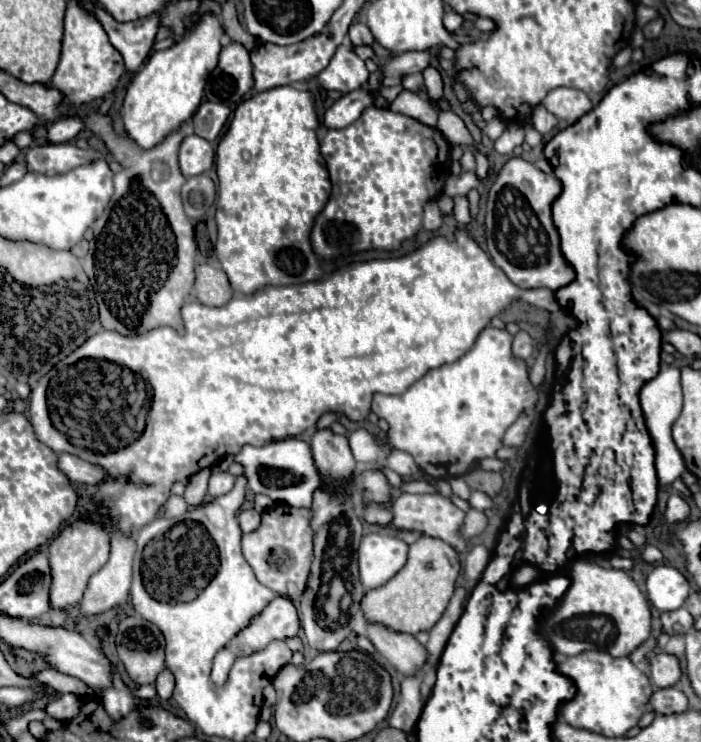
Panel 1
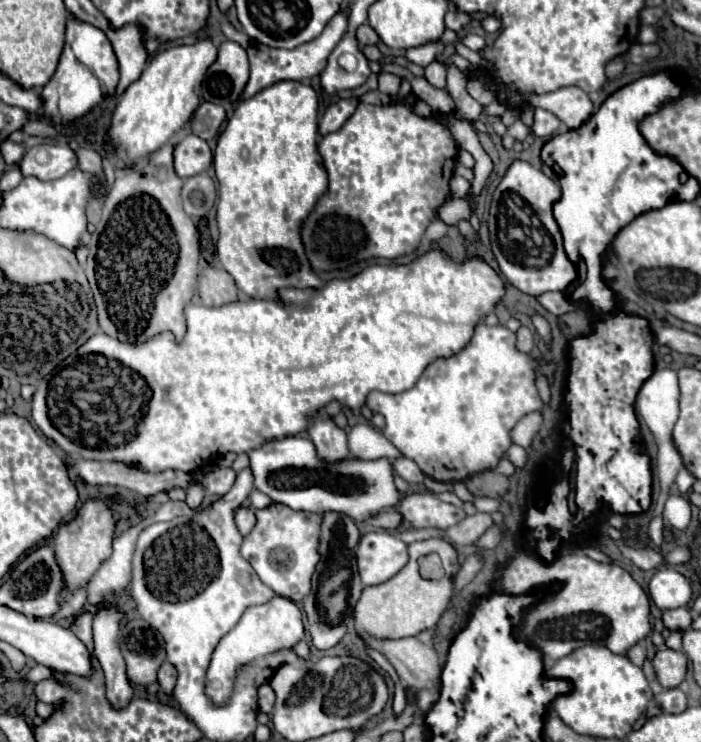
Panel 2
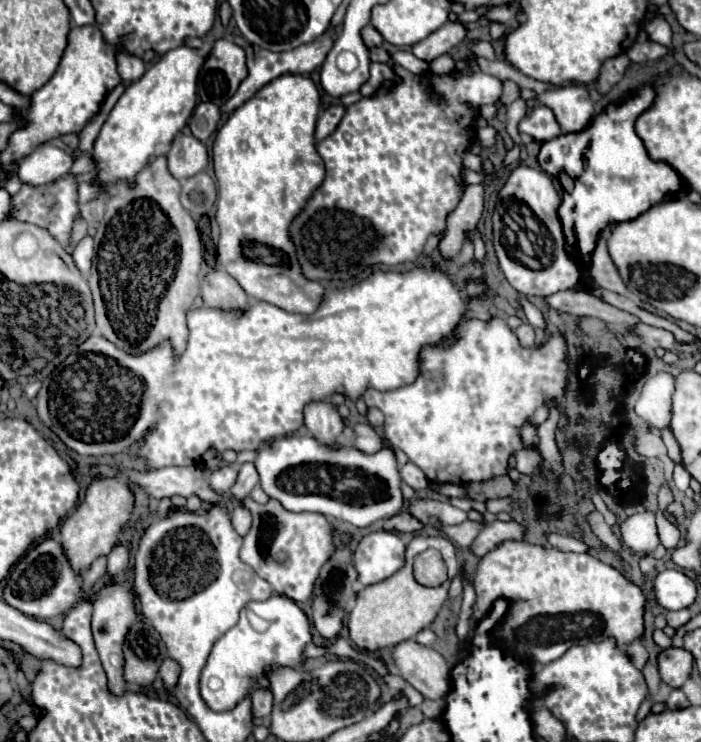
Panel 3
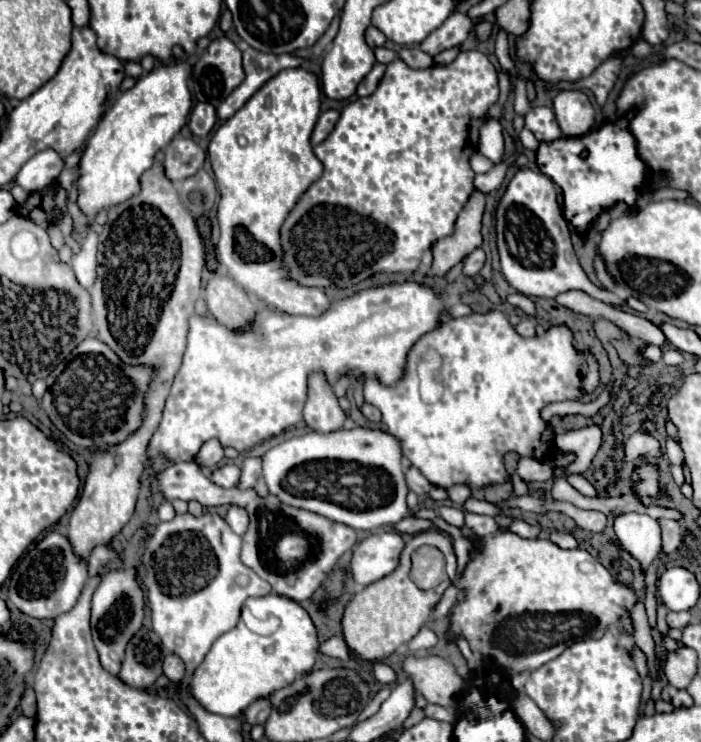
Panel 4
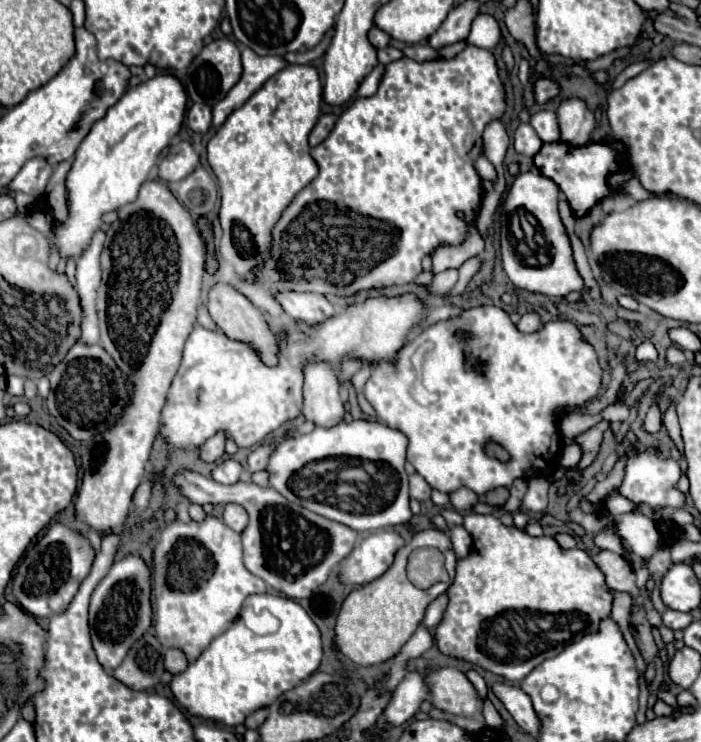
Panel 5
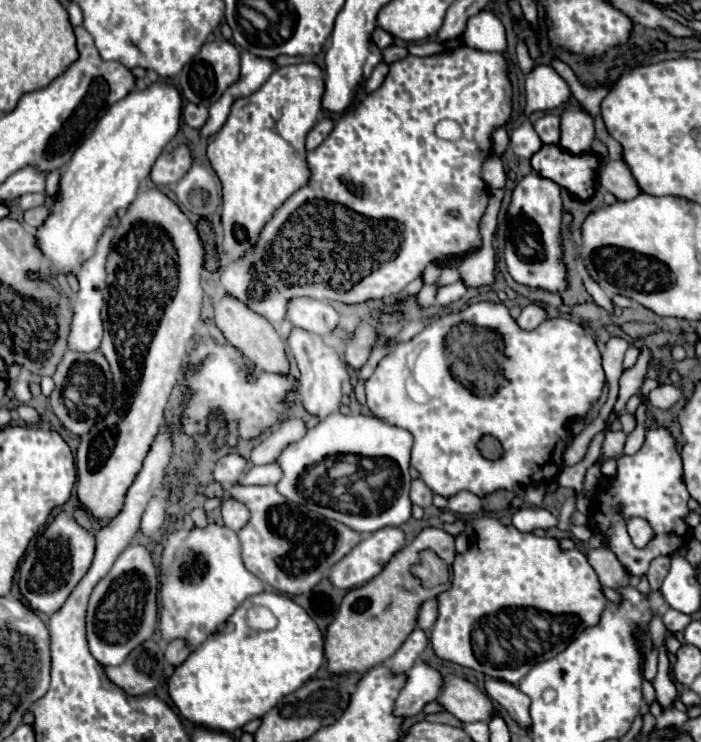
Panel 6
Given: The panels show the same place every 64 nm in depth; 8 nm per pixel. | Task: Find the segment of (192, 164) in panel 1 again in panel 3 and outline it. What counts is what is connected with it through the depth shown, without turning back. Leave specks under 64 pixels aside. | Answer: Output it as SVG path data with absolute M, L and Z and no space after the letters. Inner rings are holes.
M184 136L184 146L174 144L168 152L168 168L174 178L190 178L202 172L208 166L208 150L206 146L194 138Z

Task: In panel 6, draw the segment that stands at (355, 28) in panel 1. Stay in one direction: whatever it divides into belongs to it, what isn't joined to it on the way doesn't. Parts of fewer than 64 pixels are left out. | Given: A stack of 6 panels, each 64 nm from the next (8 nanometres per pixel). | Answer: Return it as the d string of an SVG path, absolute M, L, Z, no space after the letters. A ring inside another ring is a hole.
M376 28L374 32L372 32L372 40L374 40L374 44L380 48L380 50L384 50L384 48L388 48L390 44L392 44L392 36L386 32L386 30L382 30L382 28Z

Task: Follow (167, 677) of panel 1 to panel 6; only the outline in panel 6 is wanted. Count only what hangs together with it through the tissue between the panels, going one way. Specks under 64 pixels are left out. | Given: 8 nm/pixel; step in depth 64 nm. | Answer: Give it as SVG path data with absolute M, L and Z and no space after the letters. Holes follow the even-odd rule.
M174 640L166 646L166 660L172 664L172 666L180 666L186 658L190 656L190 650L186 646L184 640Z

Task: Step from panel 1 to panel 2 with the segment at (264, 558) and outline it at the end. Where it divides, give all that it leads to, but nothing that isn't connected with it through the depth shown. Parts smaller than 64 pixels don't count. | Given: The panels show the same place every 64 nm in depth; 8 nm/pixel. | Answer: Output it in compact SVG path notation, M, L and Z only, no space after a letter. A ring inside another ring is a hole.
M270 504L264 510L256 510L256 518L254 530L244 536L242 556L250 562L258 578L276 594L302 602L310 590L312 570L320 560L318 542L322 516L314 512L296 512L284 504Z

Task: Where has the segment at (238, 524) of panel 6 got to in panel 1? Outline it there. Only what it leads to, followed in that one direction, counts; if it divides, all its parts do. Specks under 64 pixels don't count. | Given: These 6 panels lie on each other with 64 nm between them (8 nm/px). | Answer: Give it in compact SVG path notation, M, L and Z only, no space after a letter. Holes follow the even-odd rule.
M244 510L244 512L240 512L238 522L240 522L242 532L254 532L262 522L262 514L256 510Z

